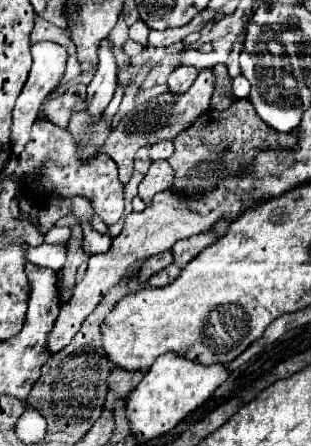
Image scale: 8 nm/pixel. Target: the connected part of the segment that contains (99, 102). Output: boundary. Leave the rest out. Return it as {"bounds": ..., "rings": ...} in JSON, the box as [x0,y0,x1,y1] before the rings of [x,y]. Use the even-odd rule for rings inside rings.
{"bounds":[88,37,116,121],"rings":[[[106,37],[102,45],[98,47],[98,69],[88,85],[88,111],[94,115],[94,121],[98,121],[100,113],[106,109],[114,95],[116,87],[116,57],[114,57],[114,45]]]}

